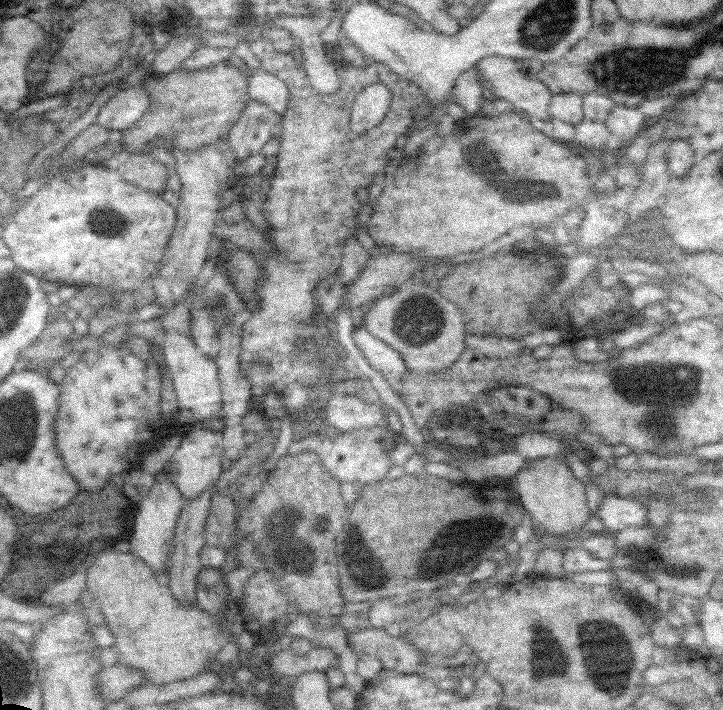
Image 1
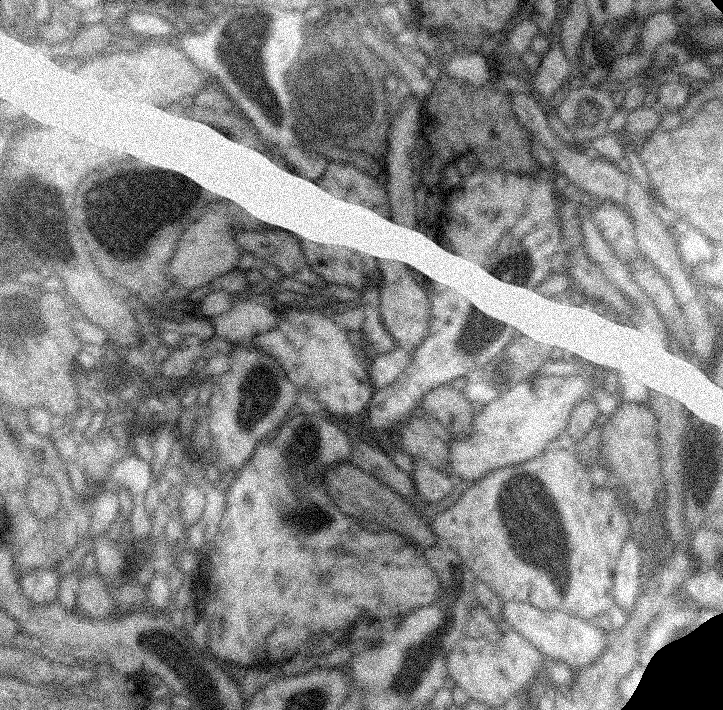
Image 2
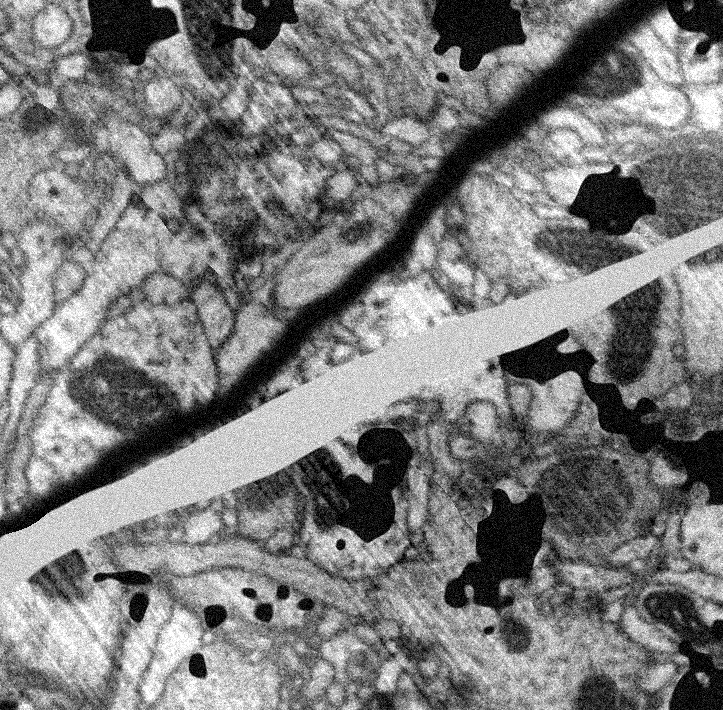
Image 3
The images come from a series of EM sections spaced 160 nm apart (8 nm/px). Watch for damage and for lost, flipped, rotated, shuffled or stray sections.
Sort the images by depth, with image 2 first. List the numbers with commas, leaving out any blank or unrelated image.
2, 3, 1

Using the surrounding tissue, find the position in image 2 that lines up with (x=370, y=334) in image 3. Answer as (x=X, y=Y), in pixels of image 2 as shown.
(x=352, y=345)

